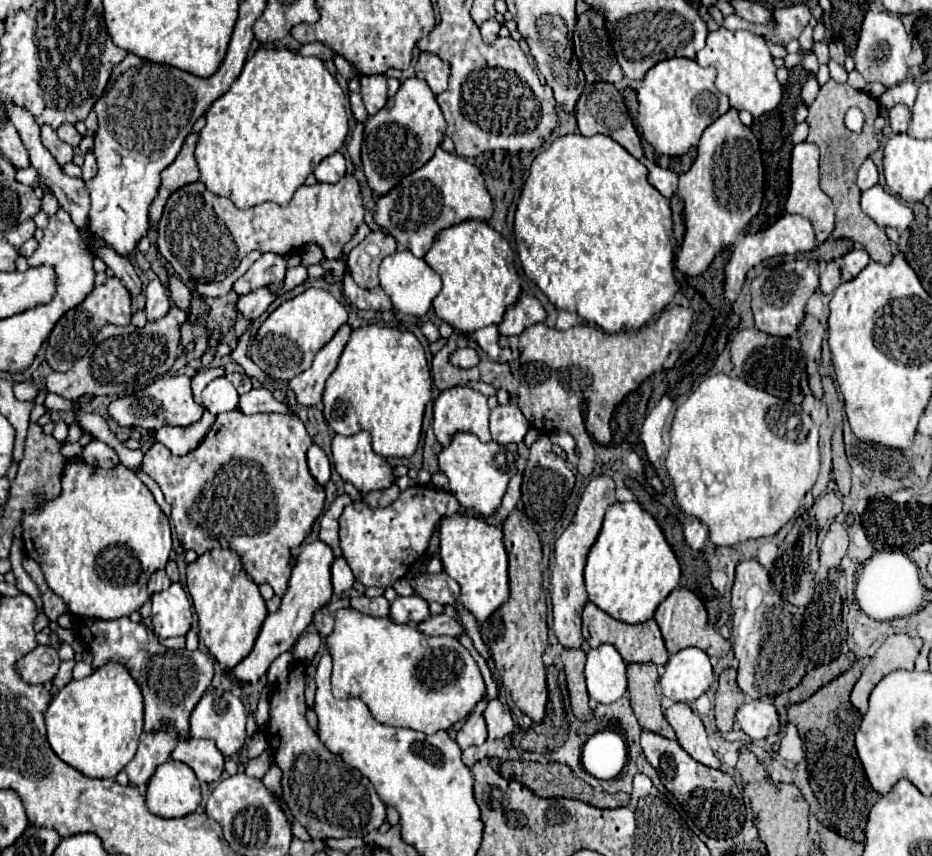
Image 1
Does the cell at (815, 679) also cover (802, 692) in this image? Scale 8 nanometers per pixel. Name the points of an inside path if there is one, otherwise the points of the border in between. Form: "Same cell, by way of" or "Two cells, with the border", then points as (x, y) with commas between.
Same cell, by way of (808, 686)

